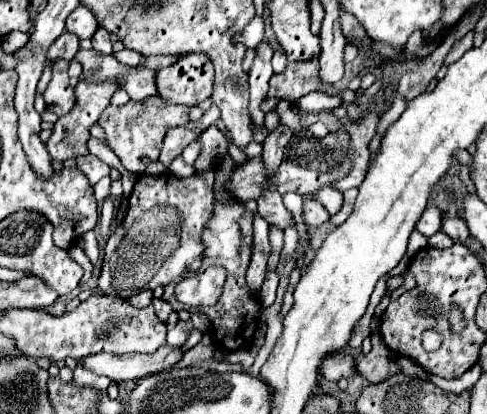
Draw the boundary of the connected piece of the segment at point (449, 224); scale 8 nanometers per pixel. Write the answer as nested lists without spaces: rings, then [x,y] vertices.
[[[443,217],[443,227],[441,227],[443,233],[447,233],[455,243],[467,243],[469,239],[469,231],[467,231],[467,225],[461,217]]]

